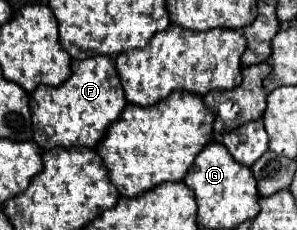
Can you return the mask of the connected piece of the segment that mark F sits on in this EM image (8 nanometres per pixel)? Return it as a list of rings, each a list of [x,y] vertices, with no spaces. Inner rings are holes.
[[[111,57],[75,59],[71,63],[71,77],[65,83],[57,87],[39,85],[30,94],[33,139],[43,151],[53,147],[95,147],[109,123],[121,117],[125,103],[127,99]]]

